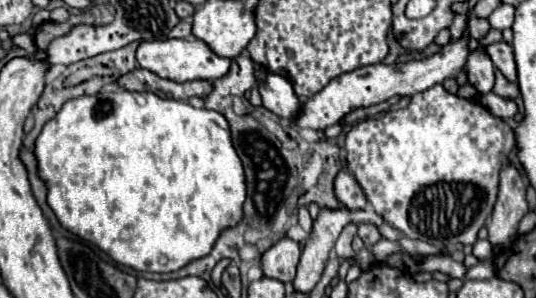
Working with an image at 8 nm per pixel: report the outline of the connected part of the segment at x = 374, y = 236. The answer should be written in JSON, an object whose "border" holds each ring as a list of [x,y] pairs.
{"border":[[[360,225],[360,227],[358,227],[358,237],[364,241],[366,247],[372,247],[376,241],[382,239],[376,225]]]}

